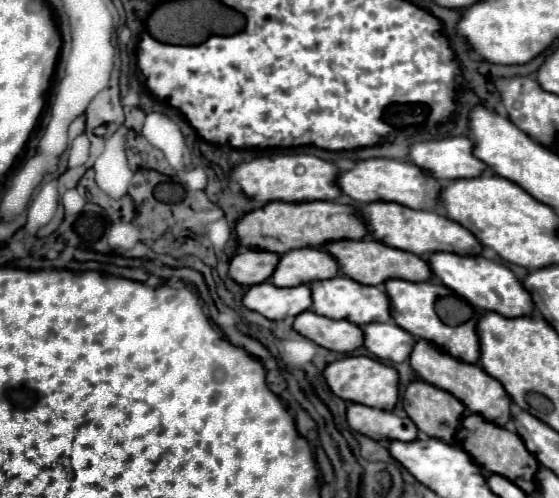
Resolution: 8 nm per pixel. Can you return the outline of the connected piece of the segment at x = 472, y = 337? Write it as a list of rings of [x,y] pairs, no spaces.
[[[388,279],[384,283],[384,291],[386,291],[388,299],[390,299],[392,319],[404,331],[412,333],[418,339],[428,339],[428,341],[436,343],[438,347],[448,351],[454,359],[460,359],[464,363],[476,363],[478,361],[480,351],[476,351],[476,347],[480,347],[480,345],[476,343],[476,319],[470,319],[470,321],[466,321],[466,323],[462,323],[458,327],[448,327],[434,313],[434,301],[438,299],[438,295],[452,293],[452,291],[448,291],[448,287],[444,287],[438,281],[412,283],[412,281],[404,281],[404,279]]]

